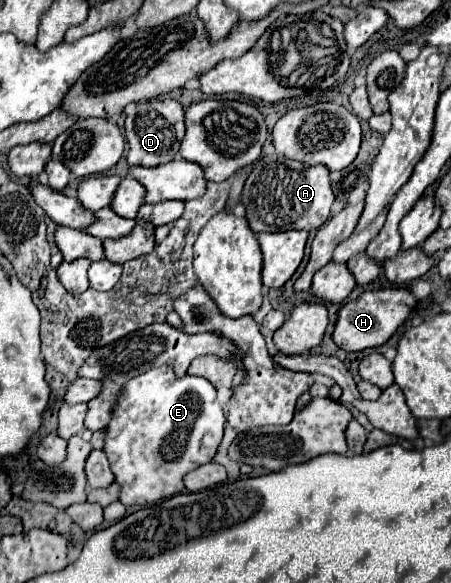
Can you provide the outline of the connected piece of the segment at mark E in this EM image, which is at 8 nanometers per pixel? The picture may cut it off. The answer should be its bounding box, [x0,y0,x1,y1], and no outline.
[104,367,226,507]

